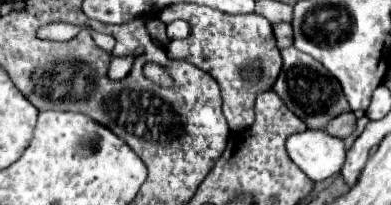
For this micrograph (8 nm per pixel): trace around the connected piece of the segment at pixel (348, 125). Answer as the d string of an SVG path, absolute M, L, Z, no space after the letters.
M343 112L343 114L339 114L339 118L333 118L325 126L325 132L331 136L337 136L337 138L347 138L355 130L355 122L357 122L357 118L353 112Z

